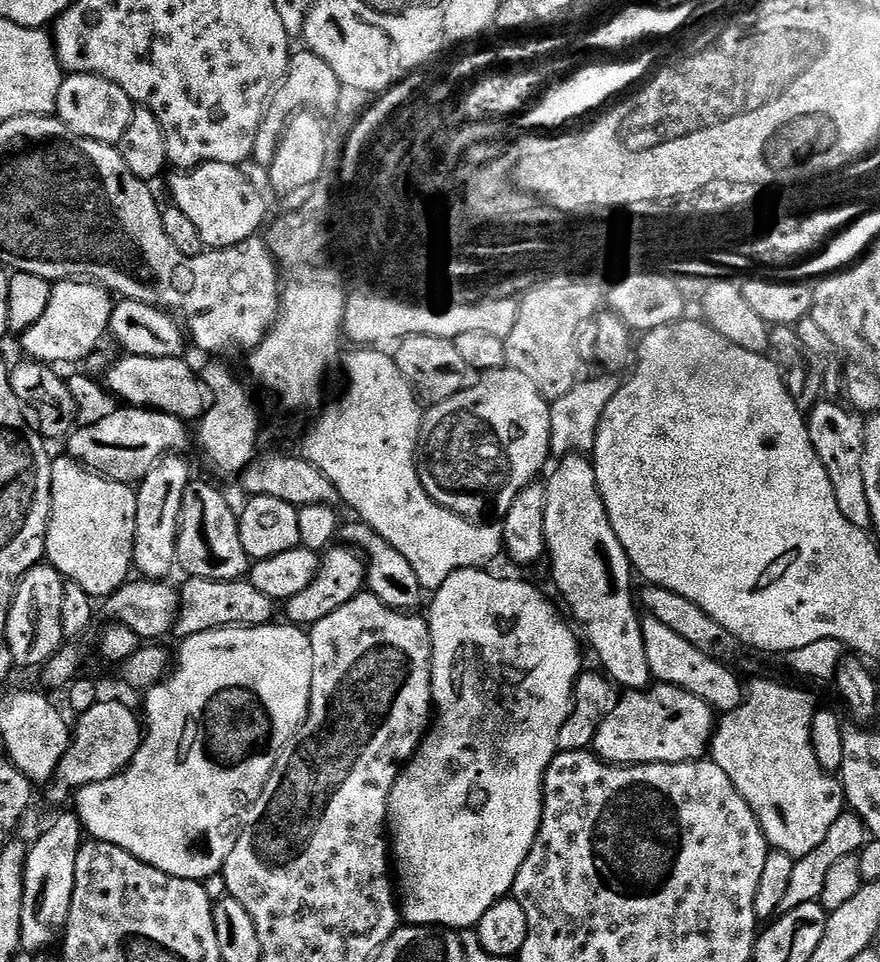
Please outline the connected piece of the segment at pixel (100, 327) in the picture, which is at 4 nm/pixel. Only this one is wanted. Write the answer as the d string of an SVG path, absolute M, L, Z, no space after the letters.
M62 280L51 285L49 304L42 314L19 337L29 361L45 366L76 364L85 359L86 353L97 351L100 339L112 322L113 297L107 288L83 280Z

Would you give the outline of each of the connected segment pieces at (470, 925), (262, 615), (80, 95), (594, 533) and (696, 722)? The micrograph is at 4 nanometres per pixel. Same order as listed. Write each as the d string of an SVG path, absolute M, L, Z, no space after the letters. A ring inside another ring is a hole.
M475 567L475 568L462 568L462 569L458 569L458 570L456 570L456 572L454 572L454 573L451 573L451 574L450 574L450 576L449 576L449 577L448 577L448 578L446 578L446 579L445 579L445 581L444 581L444 582L442 582L442 584L441 584L441 586L440 586L440 588L439 588L439 589L437 589L437 590L436 590L436 591L435 591L435 592L434 592L434 595L433 595L433 596L432 596L432 597L431 597L431 598L433 598L433 600L432 600L432 605L430 605L430 606L429 606L429 608L428 608L428 612L427 612L427 611L426 611L426 619L427 619L427 621L428 621L428 629L429 629L429 630L430 630L430 638L431 638L431 639L432 639L432 703L433 703L433 705L434 705L434 723L433 723L433 724L432 724L432 725L431 725L431 728L430 728L430 731L429 731L429 732L428 732L428 733L427 733L427 735L425 735L425 737L424 737L424 739L423 739L423 741L422 741L422 743L421 743L421 745L420 745L420 747L419 747L419 748L417 748L417 750L416 750L416 752L415 752L415 753L414 753L414 754L413 754L413 755L412 755L412 758L411 758L411 760L409 760L409 761L408 761L408 763L407 763L407 764L405 764L405 765L404 765L404 767L403 767L403 768L401 768L401 769L400 769L400 776L399 776L399 777L398 777L398 779L396 779L396 781L395 781L395 782L394 782L394 786L393 786L393 787L392 787L392 789L391 789L391 790L390 790L390 798L389 798L389 799L388 799L388 823L387 823L387 825L386 825L386 832L387 832L387 835L388 835L388 836L389 836L389 837L390 837L390 860L391 860L391 863L392 863L392 864L393 864L393 865L394 865L394 880L395 880L395 883L396 883L396 884L397 884L397 885L398 885L398 911L399 911L399 913L400 913L400 915L401 915L401 917L402 917L402 920L403 920L403 923L404 923L404 924L405 924L405 925L408 925L408 926L431 926L431 927L434 927L434 928L439 928L439 929L441 929L441 930L461 930L461 929L460 929L460 928L468 928L468 930L472 930L472 929L475 929L475 927L476 927L476 924L477 924L477 923L478 923L478 922L479 922L479 921L480 921L480 919L481 919L481 918L482 918L482 914L486 914L486 910L490 910L490 906L494 906L494 905L495 905L495 904L496 904L496 903L498 903L498 901L499 901L499 900L503 900L503 899L505 899L505 897L507 897L507 896L508 896L508 895L509 895L509 893L511 893L511 890L512 890L512 883L513 883L513 882L514 882L514 878L515 878L515 877L516 877L516 875L517 875L517 874L518 874L518 870L519 870L519 869L520 869L520 867L521 867L521 866L522 866L522 862L526 862L526 858L527 858L527 857L528 857L528 855L529 855L529 854L530 854L530 850L531 850L531 849L532 849L532 847L533 847L533 846L534 846L534 842L535 842L535 841L536 841L536 837L537 837L537 836L539 836L539 834L540 834L540 818L541 818L541 816L542 816L542 814L543 814L543 813L544 813L544 775L545 775L545 774L547 774L547 772L548 772L548 767L549 767L549 766L550 766L550 762L551 762L551 761L552 761L552 760L553 760L553 758L555 758L555 757L556 757L556 753L557 753L557 751L558 751L558 746L559 746L559 744L558 744L558 736L559 736L559 731L560 731L560 730L562 730L562 728L563 728L563 724L564 724L564 721L565 721L565 719L566 719L566 717L567 717L567 716L568 716L568 715L569 715L569 713L570 713L570 711L571 711L571 708L572 708L572 701L573 701L573 687L574 687L574 685L575 685L575 683L576 683L576 681L577 681L577 677L578 677L578 676L580 676L580 674L581 674L581 672L582 672L582 667L580 667L580 644L581 644L581 641L580 641L580 640L579 640L579 639L578 639L578 636L577 636L577 640L578 640L578 641L576 641L576 636L575 636L575 634L574 634L574 633L572 633L572 632L571 632L571 630L570 630L570 629L568 629L568 624L569 624L569 621L568 621L568 620L567 620L567 619L565 619L565 620L566 620L566 621L564 621L564 620L563 620L563 618L562 618L562 617L560 617L560 616L559 616L559 614L558 614L558 613L556 613L556 608L555 608L555 606L554 606L554 605L552 605L552 604L551 604L551 602L550 602L550 601L548 601L548 600L547 600L547 598L546 598L546 597L544 597L544 596L543 596L543 594L542 594L542 593L540 593L540 592L539 592L539 590L538 590L538 589L536 589L536 588L535 588L535 586L534 586L534 585L532 585L532 584L523 584L523 582L522 582L522 581L520 581L520 580L499 580L499 578L498 578L498 577L496 577L496 576L491 576L491 574L490 574L490 573L488 573L488 570L481 570L481 569L480 569L480 568L479 568L479 567Z
M193 576L185 579L185 581L185 584L179 585L178 588L180 608L176 611L174 625L174 632L175 635L178 634L177 637L183 638L202 634L206 630L214 630L215 628L253 628L259 624L273 623L272 608L274 608L274 602L270 598L266 598L266 594L262 594L262 590L258 590L247 579L207 580Z
M68 74L58 90L55 115L60 116L59 123L73 136L97 140L105 146L116 146L126 134L126 126L130 126L133 111L133 100L117 84L103 80L101 76Z
M569 454L560 462L544 484L544 547L547 563L552 563L552 580L561 598L572 607L571 619L576 619L585 628L582 632L585 641L637 640L642 635L642 629L636 617L634 588L632 592L634 569L610 526L610 518L598 490L593 461L584 454Z
M657 683L643 691L629 691L624 696L603 713L596 725L590 748L603 763L621 766L681 764L687 760L699 760L709 751L714 731L714 709L702 702L702 698Z

